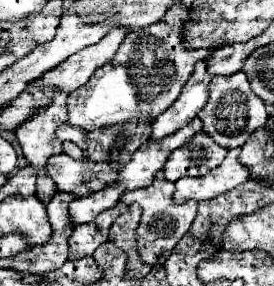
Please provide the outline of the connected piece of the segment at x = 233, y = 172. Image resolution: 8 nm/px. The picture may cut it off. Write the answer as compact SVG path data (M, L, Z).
M240 148L228 150L224 162L216 170L210 170L206 176L202 176L202 178L180 178L176 182L174 200L176 202L210 200L210 198L216 198L218 194L232 190L234 186L240 186L246 180L250 180L250 172L238 160L238 156L240 156Z

